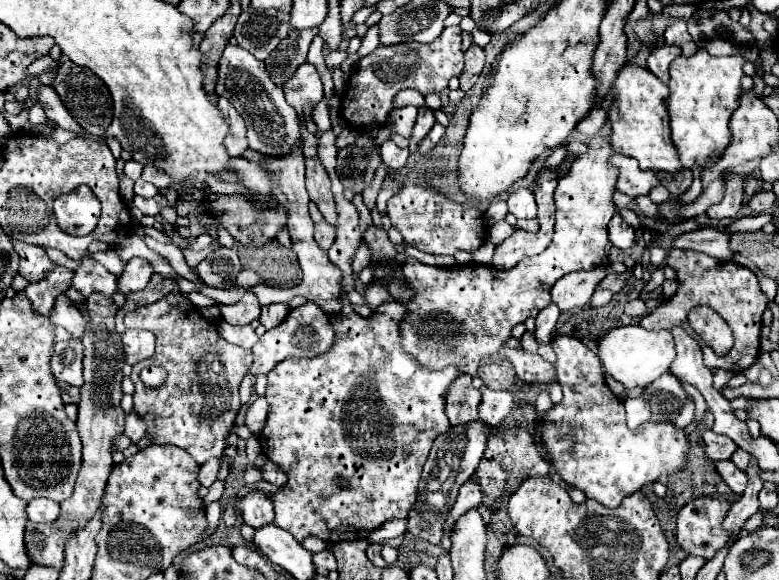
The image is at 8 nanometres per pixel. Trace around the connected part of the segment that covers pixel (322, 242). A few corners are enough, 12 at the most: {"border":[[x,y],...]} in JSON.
{"border":[[315,223],[315,241],[327,251],[335,241],[335,227]]}

